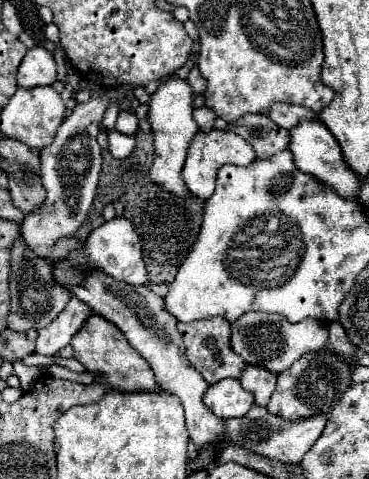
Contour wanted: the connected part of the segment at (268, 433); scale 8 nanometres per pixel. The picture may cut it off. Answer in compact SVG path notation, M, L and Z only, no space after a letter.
M254 405L244 417L226 421L226 435L230 441L234 441L258 455L264 455L264 457L270 457L270 459L276 459L282 463L300 463L302 457L316 443L316 439L322 435L324 425L326 425L326 415L314 415L314 417L306 417L306 419L288 421L284 417L272 415L266 407Z

